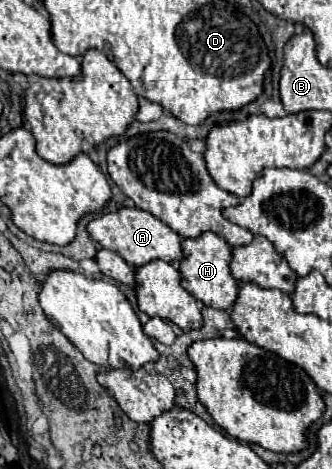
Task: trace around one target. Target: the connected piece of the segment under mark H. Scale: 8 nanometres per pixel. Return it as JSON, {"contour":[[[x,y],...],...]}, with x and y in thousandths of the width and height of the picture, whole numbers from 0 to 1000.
{"contour":[[[611,495],[593,507],[545,512],[545,533],[551,533],[551,550],[539,554],[545,610],[617,652],[660,661],[690,661],[714,640],[714,597],[702,597],[690,580],[690,529],[696,525],[642,495]]]}

